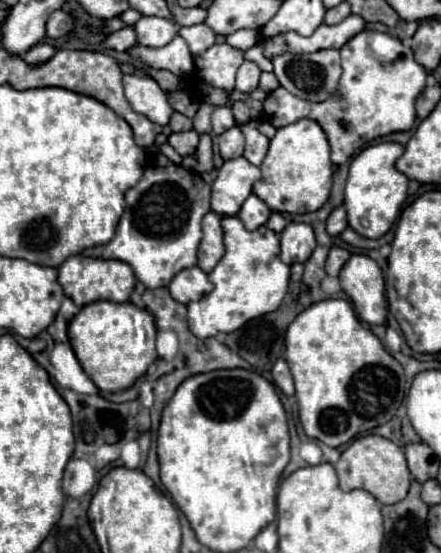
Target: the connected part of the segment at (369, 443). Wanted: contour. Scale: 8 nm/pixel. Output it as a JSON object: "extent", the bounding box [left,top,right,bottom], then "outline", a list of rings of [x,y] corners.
{"extent":[334,434,410,504],"outline":[[[366,434],[356,438],[340,456],[340,460],[334,464],[336,474],[340,472],[340,488],[344,492],[350,492],[354,488],[362,488],[370,492],[378,502],[382,504],[396,504],[400,502],[410,488],[410,472],[406,466],[406,458],[400,446],[396,446],[392,440],[386,440],[376,434]]]}

